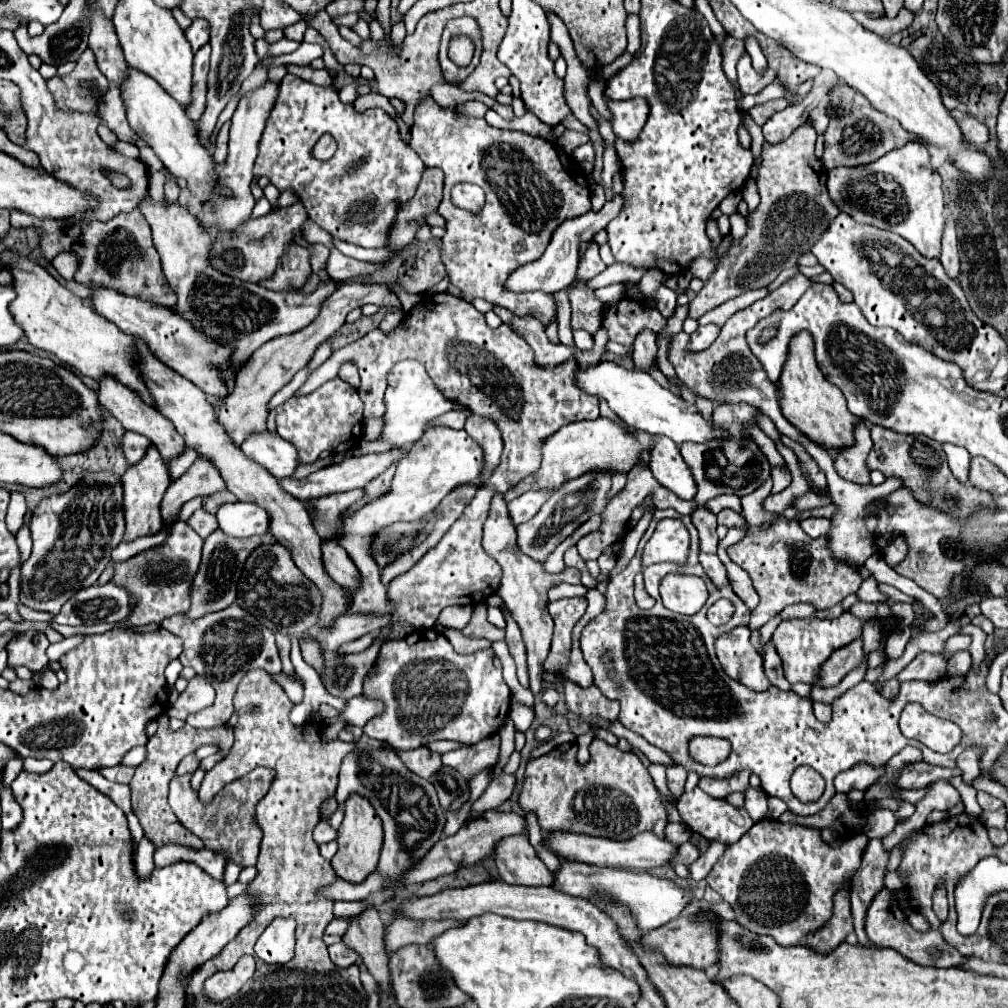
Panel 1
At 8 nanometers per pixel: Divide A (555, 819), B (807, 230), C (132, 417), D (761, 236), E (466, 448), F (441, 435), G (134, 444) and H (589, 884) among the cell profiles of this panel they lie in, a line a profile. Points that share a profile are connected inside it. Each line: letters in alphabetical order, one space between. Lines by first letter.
A
B D
C
E F
G
H

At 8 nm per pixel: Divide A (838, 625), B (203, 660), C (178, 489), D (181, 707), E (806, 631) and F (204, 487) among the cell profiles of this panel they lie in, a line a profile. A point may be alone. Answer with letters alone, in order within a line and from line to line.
A E
B
C F
D

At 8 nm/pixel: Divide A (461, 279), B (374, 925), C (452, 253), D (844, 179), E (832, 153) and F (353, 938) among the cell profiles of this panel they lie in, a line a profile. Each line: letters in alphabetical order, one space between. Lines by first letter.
A C
B F
D
E

